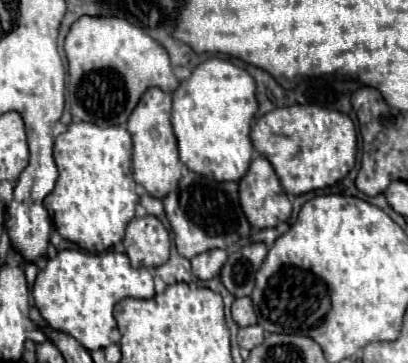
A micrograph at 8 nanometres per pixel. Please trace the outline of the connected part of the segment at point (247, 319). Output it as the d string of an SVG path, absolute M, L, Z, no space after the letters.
M239 297L239 299L235 299L233 307L231 307L231 313L233 313L233 319L235 319L235 323L239 327L247 327L247 325L255 325L257 323L251 297Z

